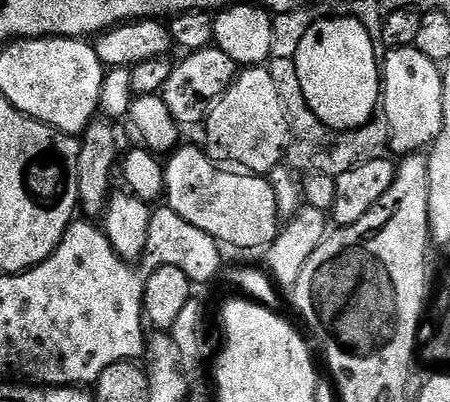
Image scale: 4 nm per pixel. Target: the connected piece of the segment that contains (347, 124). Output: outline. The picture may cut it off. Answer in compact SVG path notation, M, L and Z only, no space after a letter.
M356 17L350 19L315 18L304 33L300 49L293 60L300 89L316 113L318 120L335 133L358 131L373 117L380 107L380 55L372 45L372 37Z

